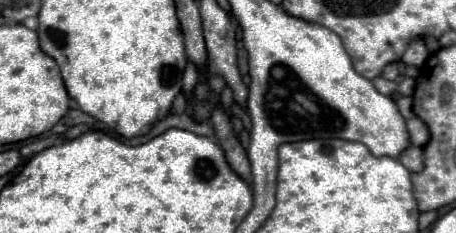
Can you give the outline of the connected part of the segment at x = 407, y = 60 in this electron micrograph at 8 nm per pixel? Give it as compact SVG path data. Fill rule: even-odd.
M417 38L417 40L413 40L413 42L409 44L409 48L407 48L407 52L403 54L401 62L407 64L407 66L417 66L417 68L421 68L427 58L429 58L427 46L425 46L425 42L423 42L421 38Z

